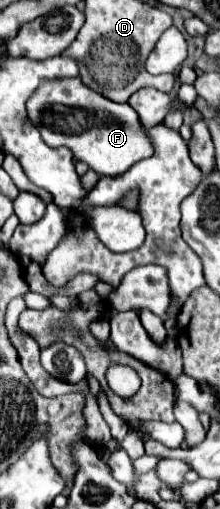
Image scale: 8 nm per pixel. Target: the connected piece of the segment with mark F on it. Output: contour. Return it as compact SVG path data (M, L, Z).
M79 77L43 83L27 101L27 111L47 145L69 147L75 159L87 163L97 175L123 175L137 161L153 155L153 143L139 123L137 111L129 103L121 105L91 91Z

